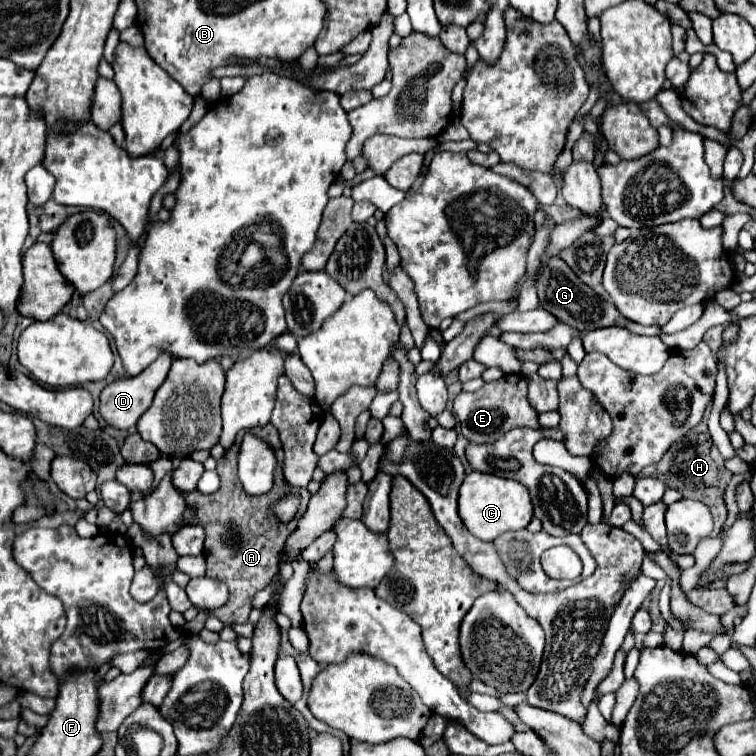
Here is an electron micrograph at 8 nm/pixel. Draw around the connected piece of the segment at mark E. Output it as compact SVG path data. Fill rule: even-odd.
M520 373L490 381L474 393L460 393L454 399L454 413L460 421L462 435L472 443L494 443L494 439L514 427L538 427L538 413L528 401L528 381Z

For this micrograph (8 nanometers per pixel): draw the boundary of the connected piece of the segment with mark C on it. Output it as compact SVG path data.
M472 471L466 475L462 487L460 487L460 499L458 499L458 513L468 527L468 531L482 539L482 541L494 541L498 535L506 531L518 531L524 529L532 519L532 503L530 493L526 491L526 485L494 477L490 473L478 473Z

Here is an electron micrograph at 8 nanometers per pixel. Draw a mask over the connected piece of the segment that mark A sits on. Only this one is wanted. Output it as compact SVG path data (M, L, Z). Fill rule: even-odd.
M236 441L230 449L226 449L224 457L218 459L218 475L222 481L218 493L214 493L214 495L204 495L204 493L196 493L196 491L184 493L186 503L196 507L196 517L192 519L192 525L202 525L206 531L206 543L204 543L204 557L208 563L206 575L214 577L214 579L218 577L230 589L230 597L228 597L226 605L222 605L214 611L200 611L196 619L192 619L184 625L186 633L198 633L200 629L204 629L204 623L210 615L218 617L224 625L248 623L248 615L252 611L252 599L262 587L270 585L278 577L278 563L284 557L286 541L296 531L296 525L298 525L302 513L306 511L308 499L310 499L308 489L304 489L304 487L294 489L286 483L282 467L280 467L280 471L276 471L276 487L272 491L268 491L268 495L258 495L258 497L248 495L242 489L242 485L238 483L238 473L236 473L238 443L240 441ZM288 493L298 493L302 497L302 503L298 507L296 517L288 525L282 525L270 513L268 507L270 507L270 503L278 501L280 497L284 497Z

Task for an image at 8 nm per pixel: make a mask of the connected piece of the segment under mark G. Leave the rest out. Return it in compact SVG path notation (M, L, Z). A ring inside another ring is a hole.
M558 257L550 261L550 267L546 267L546 271L542 271L540 279L538 279L538 299L540 299L540 307L550 311L554 317L558 317L558 321L568 323L570 327L578 329L578 331L590 331L590 329L602 329L602 327L626 327L632 333L638 335L660 335L660 327L644 327L638 323L630 323L624 315L618 313L618 309L610 303L604 301L600 295L596 295L588 285L584 285L576 273Z

